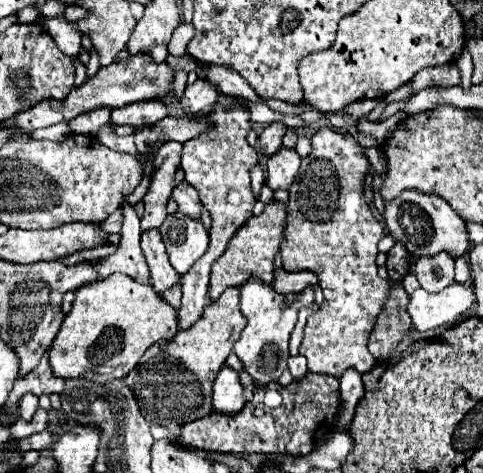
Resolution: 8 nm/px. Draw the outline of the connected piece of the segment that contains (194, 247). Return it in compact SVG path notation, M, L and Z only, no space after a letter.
M168 214L166 222L160 226L160 234L166 244L170 264L178 274L186 274L208 250L208 232L200 220L186 218L182 214Z

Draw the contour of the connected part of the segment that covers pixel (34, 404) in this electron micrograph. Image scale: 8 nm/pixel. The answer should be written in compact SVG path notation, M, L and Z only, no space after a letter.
M26 394L22 398L22 402L20 402L20 416L24 420L32 420L32 416L36 414L36 410L38 410L38 398L34 394Z

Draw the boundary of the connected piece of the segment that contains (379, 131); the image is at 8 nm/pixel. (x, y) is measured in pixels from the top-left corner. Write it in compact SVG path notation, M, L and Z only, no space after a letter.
M400 110L396 116L390 116L388 120L384 120L384 122L368 122L368 120L362 120L360 124L358 124L358 132L362 132L362 134L368 134L368 136L374 136L378 142L384 142L390 134L392 134L392 130L398 126L398 120L402 122L402 120L406 120L408 116Z

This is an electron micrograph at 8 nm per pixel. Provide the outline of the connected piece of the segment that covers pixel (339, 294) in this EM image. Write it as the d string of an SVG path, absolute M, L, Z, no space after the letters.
M322 128L312 136L312 154L302 160L300 174L292 184L290 202L288 202L288 218L284 240L280 246L282 268L286 272L314 272L318 276L318 284L324 292L324 302L318 310L308 318L304 340L300 344L300 354L308 360L308 370L314 374L328 374L340 378L344 370L354 368L360 374L366 374L376 366L376 360L368 352L368 336L376 324L378 314L384 308L384 300L388 298L390 284L388 280L378 276L376 254L378 242L384 236L382 224L370 212L362 184L368 172L368 158L364 156L364 148L354 142L350 134L338 134L330 128Z

